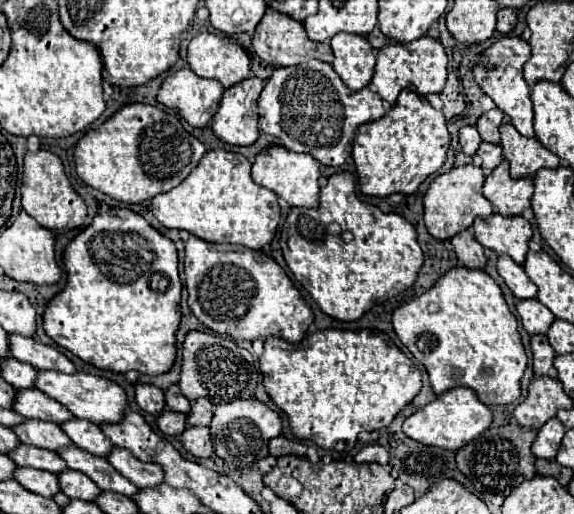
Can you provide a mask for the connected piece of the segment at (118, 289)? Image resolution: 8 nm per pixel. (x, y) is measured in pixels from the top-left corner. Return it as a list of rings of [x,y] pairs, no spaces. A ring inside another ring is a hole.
[[[125,210],[123,218],[113,214],[97,214],[93,224],[81,230],[65,248],[63,264],[67,270],[67,286],[45,308],[43,330],[61,348],[79,356],[99,370],[125,374],[137,370],[147,376],[165,374],[171,370],[177,348],[175,334],[181,322],[181,288],[183,282],[177,270],[175,244],[157,232],[143,216]]]

